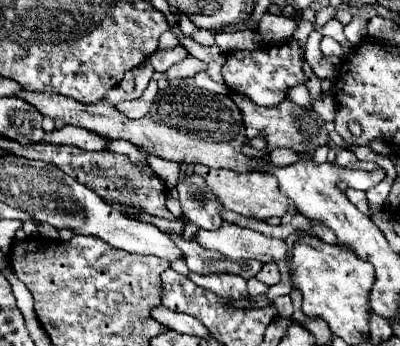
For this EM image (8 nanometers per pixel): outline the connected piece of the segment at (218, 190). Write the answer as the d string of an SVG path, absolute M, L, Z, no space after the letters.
M194 166L194 174L200 174L210 192L222 202L224 208L238 212L246 218L270 218L270 216L284 216L288 212L288 198L280 194L278 180L274 174L262 174L262 172L248 172L248 174L238 174L232 170L212 170L206 166Z

